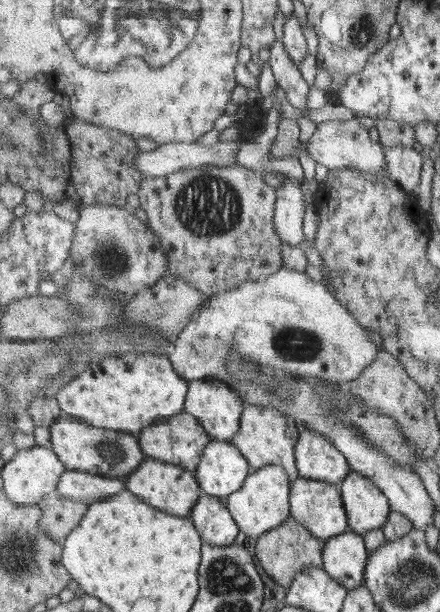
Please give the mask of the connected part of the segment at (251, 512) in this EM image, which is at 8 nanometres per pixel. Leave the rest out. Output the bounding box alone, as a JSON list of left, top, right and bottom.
[224,464,292,540]

